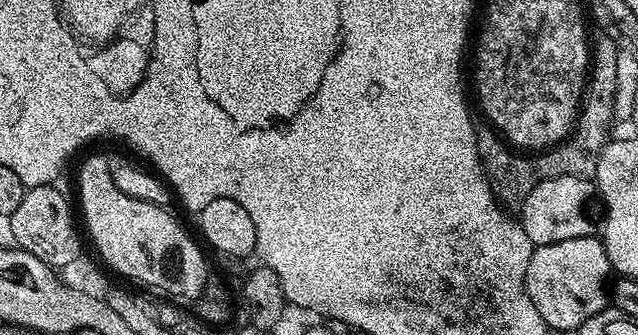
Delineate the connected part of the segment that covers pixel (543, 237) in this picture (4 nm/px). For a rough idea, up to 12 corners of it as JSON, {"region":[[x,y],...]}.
{"region":[[589,178],[536,184],[520,221],[536,247],[591,237]]}

